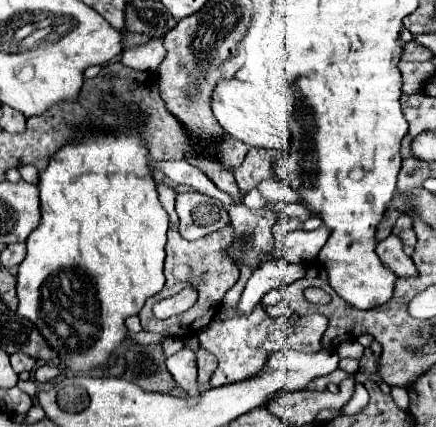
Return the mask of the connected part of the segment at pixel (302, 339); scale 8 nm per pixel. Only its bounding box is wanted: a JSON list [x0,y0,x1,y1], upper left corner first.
[198,303,328,387]

